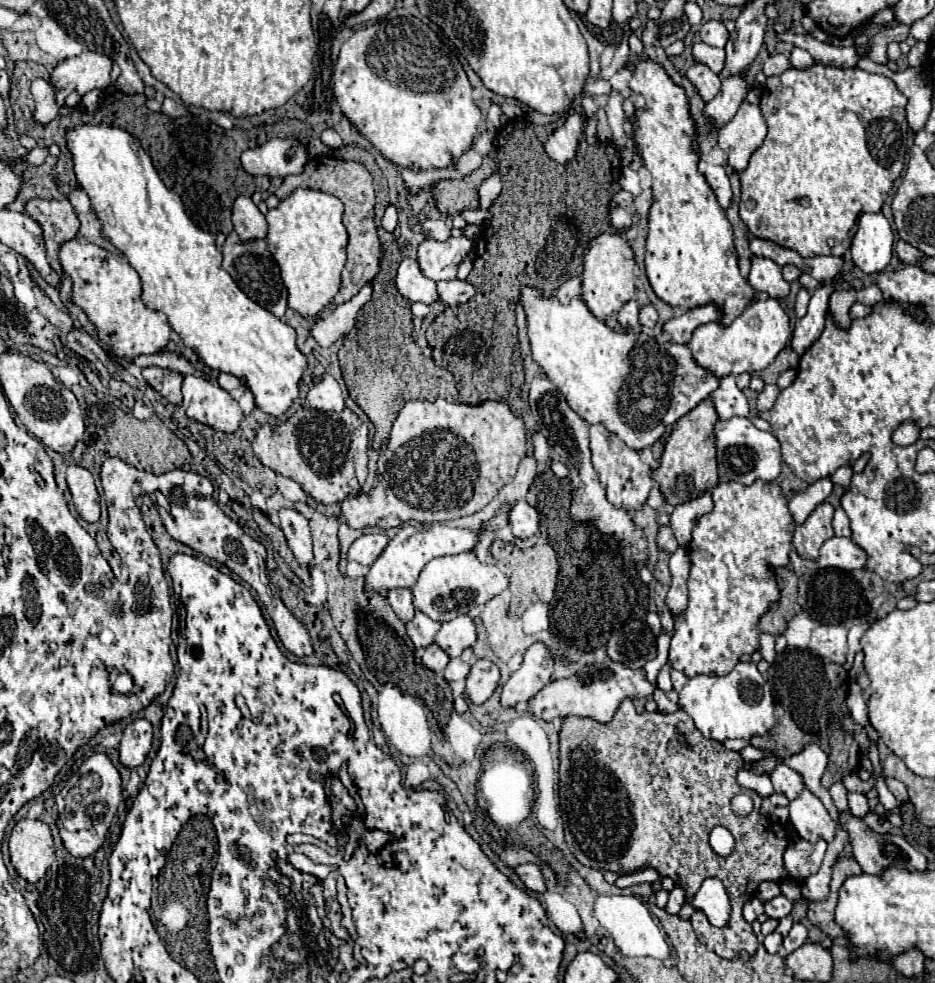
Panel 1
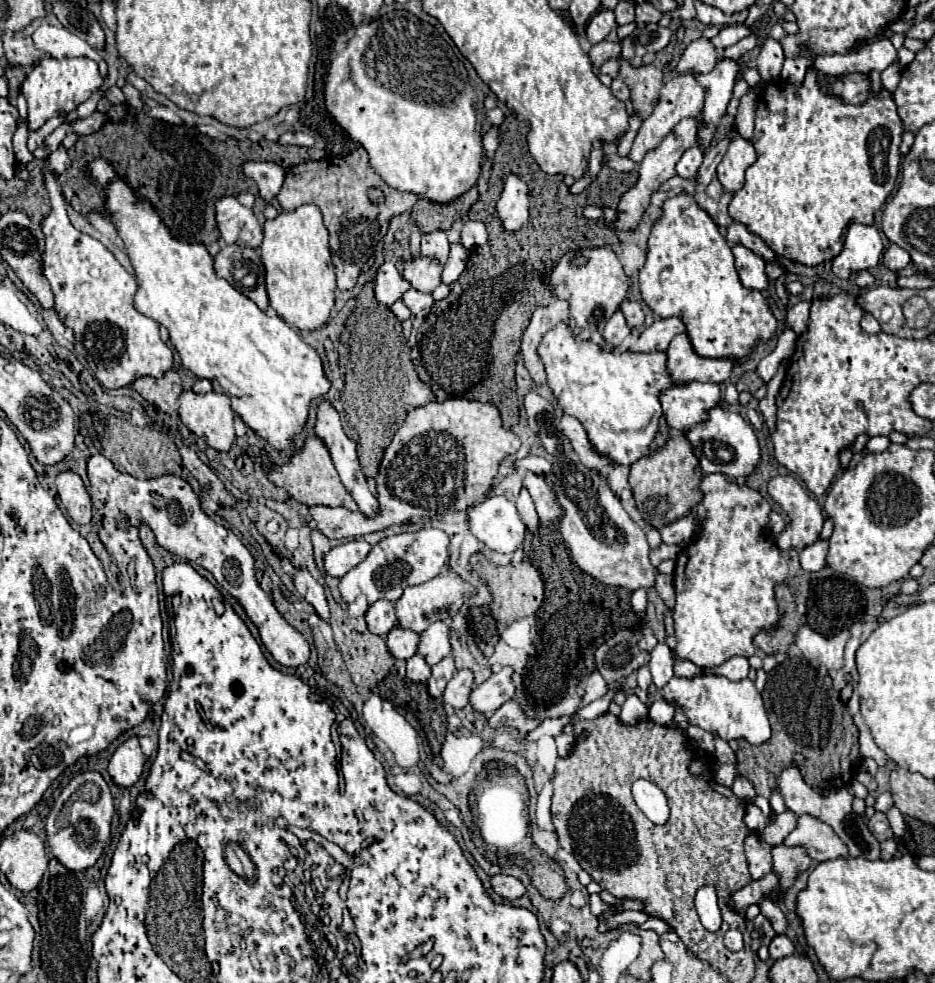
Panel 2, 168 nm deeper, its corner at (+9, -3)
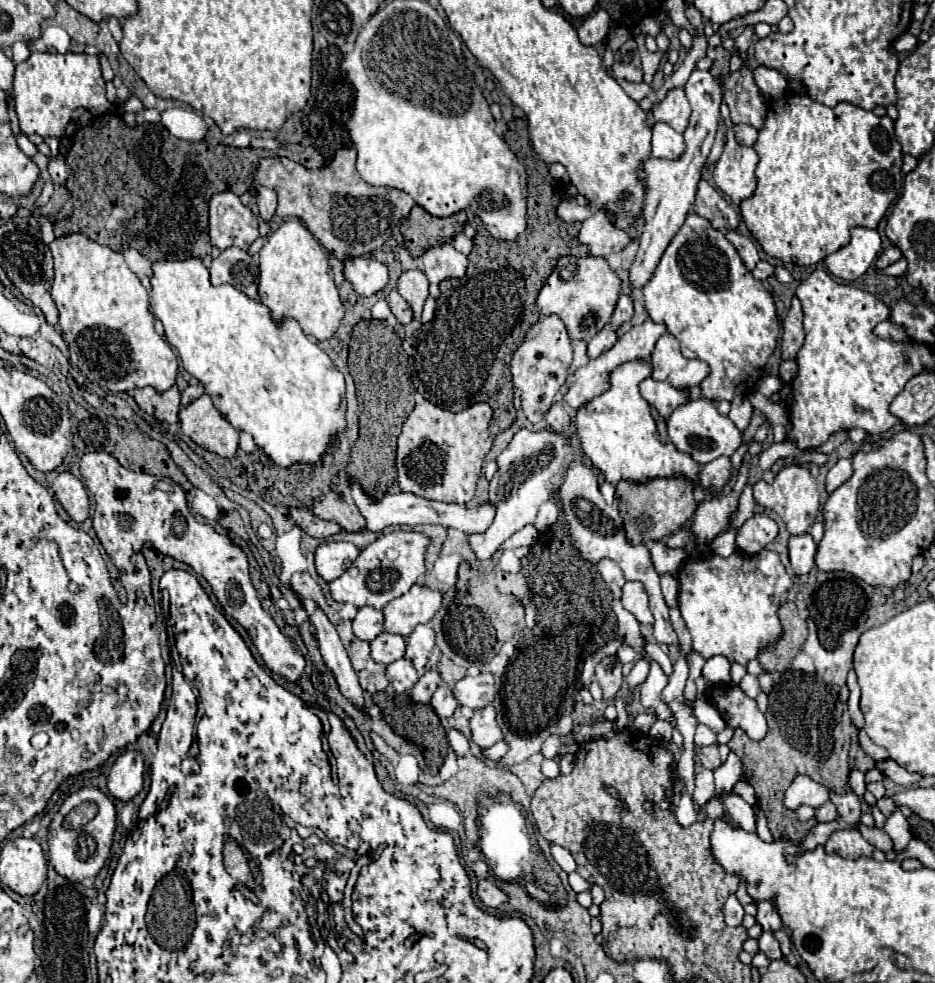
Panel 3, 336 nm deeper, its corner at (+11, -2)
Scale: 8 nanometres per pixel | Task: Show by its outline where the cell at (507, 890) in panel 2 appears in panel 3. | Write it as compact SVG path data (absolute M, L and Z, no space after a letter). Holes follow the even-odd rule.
M480 880L480 882L478 882L478 898L480 898L480 902L482 902L484 906L488 906L488 908L498 908L498 906L502 906L502 904L506 902L508 896L506 896L500 888L496 888L492 882Z

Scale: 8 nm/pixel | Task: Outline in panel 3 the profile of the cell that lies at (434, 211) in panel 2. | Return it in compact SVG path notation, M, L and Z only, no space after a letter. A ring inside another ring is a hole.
M414 206L410 216L402 222L400 232L404 236L404 246L412 256L422 256L428 248L444 246L458 234L466 224L466 212L448 216L448 218L432 218L424 208Z

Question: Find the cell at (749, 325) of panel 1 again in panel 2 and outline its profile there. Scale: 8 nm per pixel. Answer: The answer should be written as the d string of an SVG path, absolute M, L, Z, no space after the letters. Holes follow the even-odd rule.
M680 333L672 339L668 351L668 371L676 383L682 381L702 381L702 383L724 383L730 377L734 359L720 357L710 359L694 351L686 333Z

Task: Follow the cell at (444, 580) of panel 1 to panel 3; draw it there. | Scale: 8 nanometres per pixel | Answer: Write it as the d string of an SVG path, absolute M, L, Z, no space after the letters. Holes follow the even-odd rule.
M414 584L400 598L390 600L384 606L384 630L390 634L400 634L408 638L408 634L418 624L426 624L432 620L436 610L442 604L442 594L430 590L426 586Z

